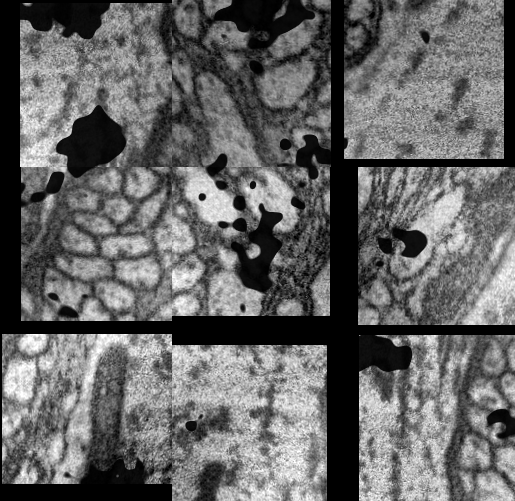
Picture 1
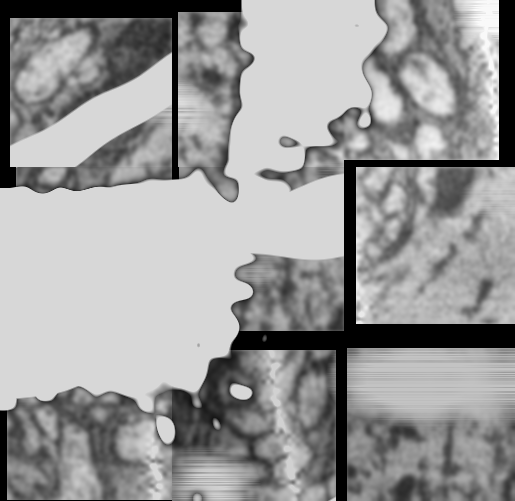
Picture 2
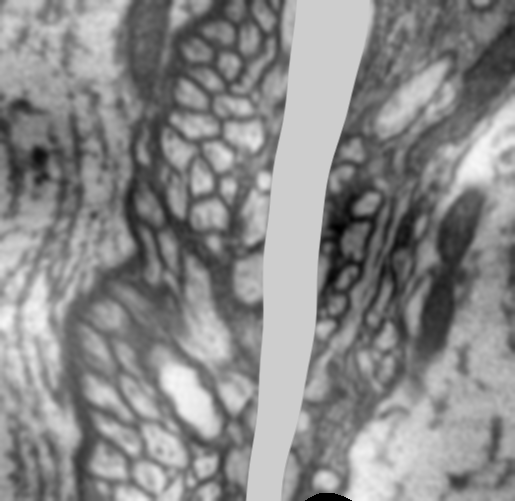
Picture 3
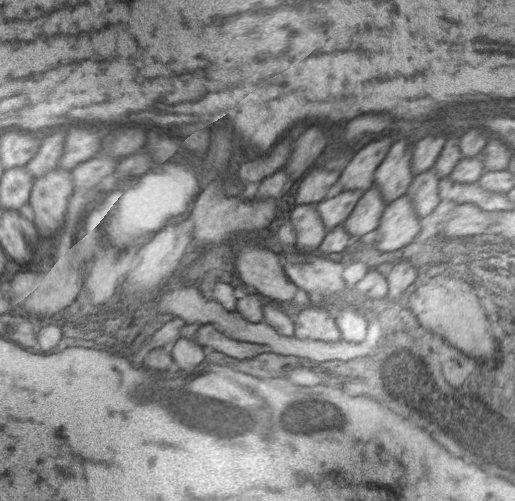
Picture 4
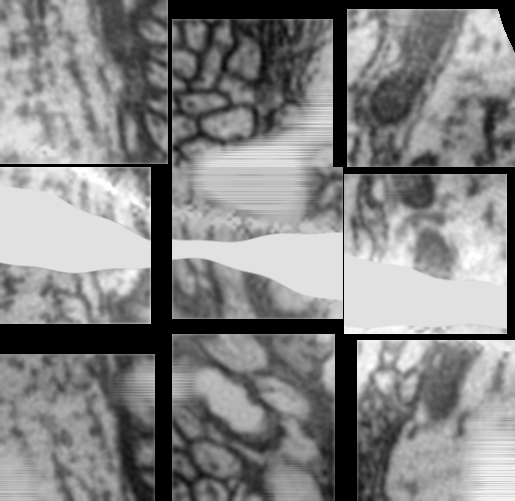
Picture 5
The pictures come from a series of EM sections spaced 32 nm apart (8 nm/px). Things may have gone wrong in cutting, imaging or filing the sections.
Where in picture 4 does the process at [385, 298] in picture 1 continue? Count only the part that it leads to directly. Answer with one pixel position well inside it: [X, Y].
[402, 277]

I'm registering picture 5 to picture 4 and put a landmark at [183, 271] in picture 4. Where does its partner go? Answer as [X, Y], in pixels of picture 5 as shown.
[305, 378]

